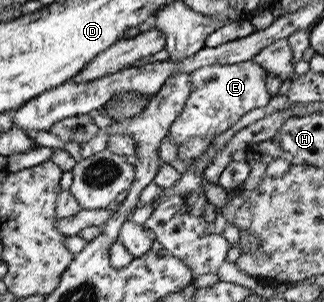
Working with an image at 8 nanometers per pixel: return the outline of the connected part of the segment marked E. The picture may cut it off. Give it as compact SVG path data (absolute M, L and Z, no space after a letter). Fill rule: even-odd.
M253 59L240 63L205 65L189 75L192 83L189 99L168 130L171 140L180 145L200 136L213 140L250 110L270 105L273 98L267 92L265 82L269 76L268 70Z

